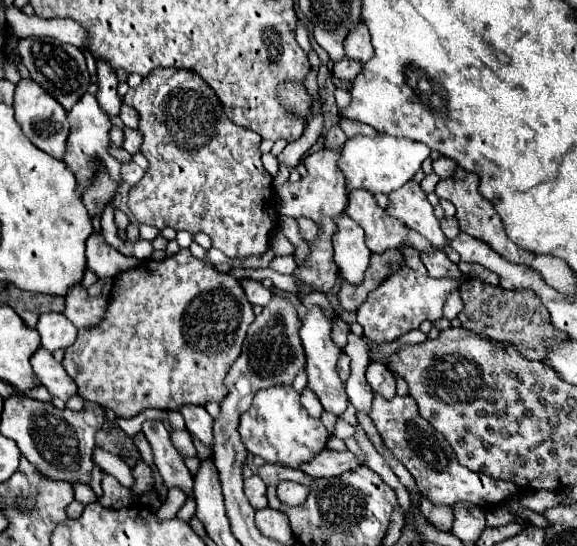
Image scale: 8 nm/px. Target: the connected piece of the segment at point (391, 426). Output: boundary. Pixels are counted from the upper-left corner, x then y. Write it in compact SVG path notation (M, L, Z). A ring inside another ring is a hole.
M375 394L371 420L377 426L379 434L383 436L385 444L391 446L395 458L413 474L417 480L421 496L431 500L437 506L453 506L455 502L471 502L475 506L493 506L509 498L511 494L517 494L517 486L513 482L495 480L491 476L485 476L481 472L469 472L465 466L461 466L453 454L453 448L449 442L425 422L425 418L419 414L417 404L411 396L395 396L385 400L383 396Z

